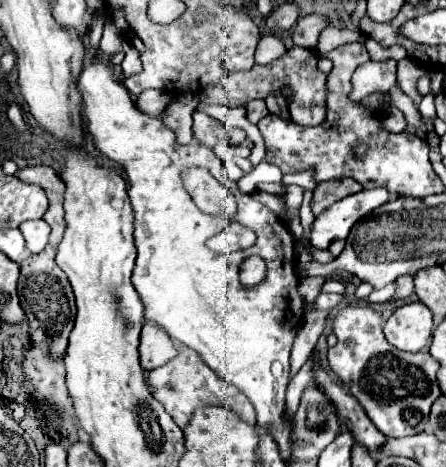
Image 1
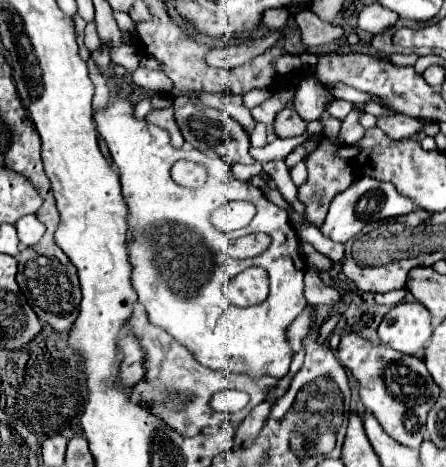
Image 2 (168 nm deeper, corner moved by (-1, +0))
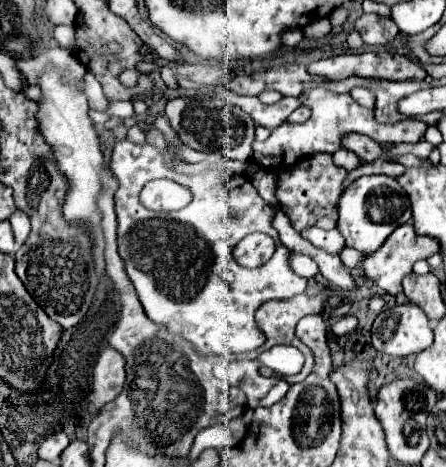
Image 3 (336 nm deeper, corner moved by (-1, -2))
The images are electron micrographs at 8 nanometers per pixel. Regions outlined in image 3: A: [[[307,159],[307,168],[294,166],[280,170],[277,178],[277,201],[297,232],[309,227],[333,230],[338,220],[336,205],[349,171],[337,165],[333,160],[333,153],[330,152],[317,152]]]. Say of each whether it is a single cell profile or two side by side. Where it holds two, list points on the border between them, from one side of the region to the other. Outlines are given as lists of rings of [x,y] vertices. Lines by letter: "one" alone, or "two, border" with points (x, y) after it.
A: one

